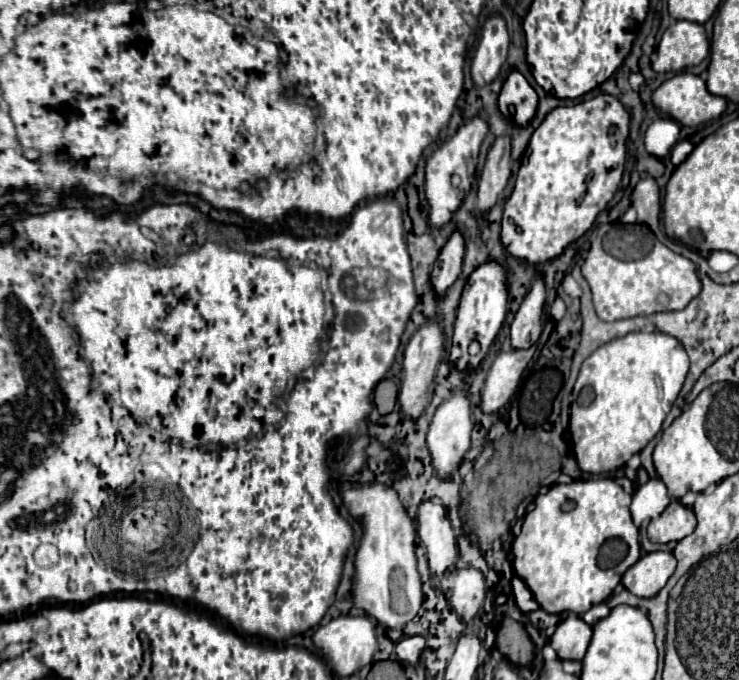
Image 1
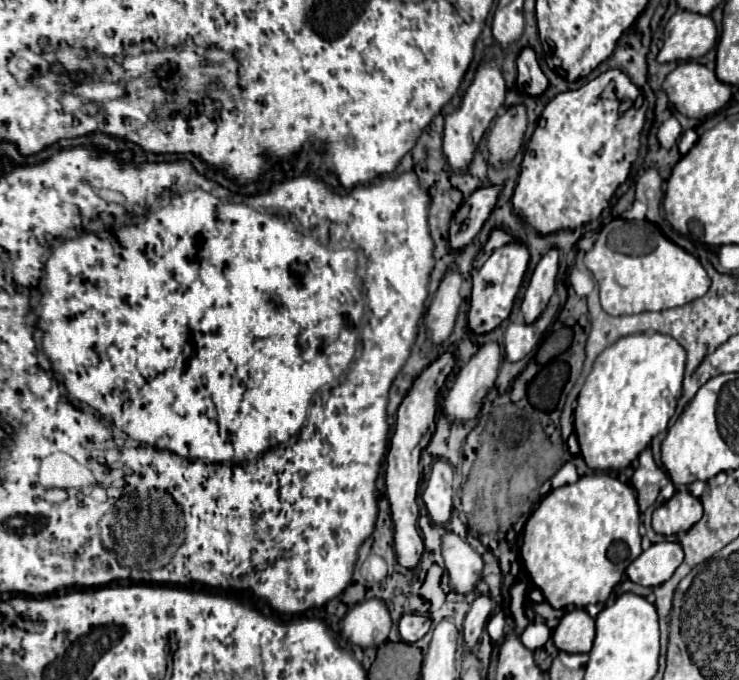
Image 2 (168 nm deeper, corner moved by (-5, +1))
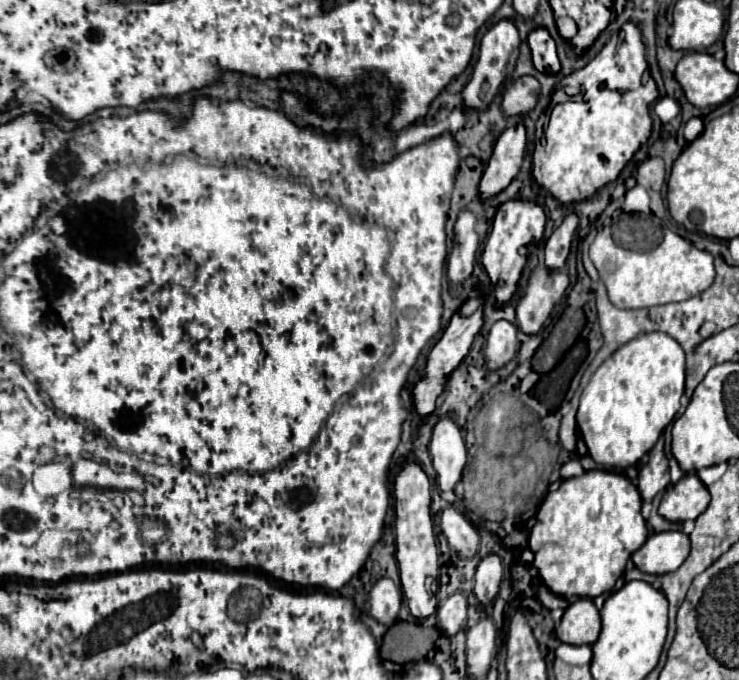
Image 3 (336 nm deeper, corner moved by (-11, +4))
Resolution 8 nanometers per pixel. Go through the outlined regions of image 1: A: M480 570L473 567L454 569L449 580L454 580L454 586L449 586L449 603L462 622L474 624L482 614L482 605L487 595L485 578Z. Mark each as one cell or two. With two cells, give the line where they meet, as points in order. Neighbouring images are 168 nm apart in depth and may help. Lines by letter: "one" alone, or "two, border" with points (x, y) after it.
A: one

